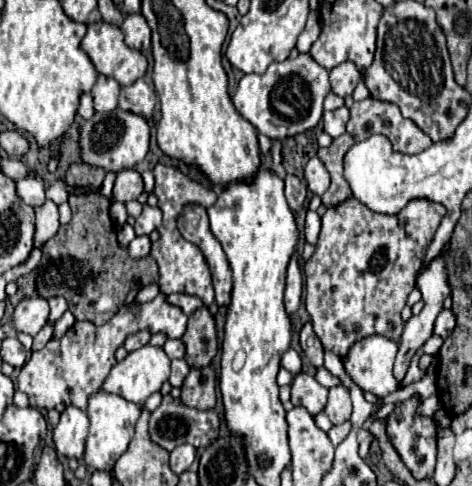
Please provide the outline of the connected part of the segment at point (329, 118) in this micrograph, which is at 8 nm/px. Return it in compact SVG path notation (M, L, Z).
M342 106L332 112L324 112L324 132L328 132L332 138L342 136L348 122L348 108Z

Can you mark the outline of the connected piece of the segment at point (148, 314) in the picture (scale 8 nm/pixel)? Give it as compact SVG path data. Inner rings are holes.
M158 294L148 304L122 306L118 314L102 326L94 326L92 322L74 322L74 326L60 340L50 340L40 352L32 352L30 360L24 364L18 376L18 390L28 394L30 406L34 408L50 410L64 402L86 410L88 396L100 390L110 368L114 366L114 352L130 334L150 330L152 334L162 332L168 338L182 338L186 332L186 322L188 316L180 308L168 304L164 294Z

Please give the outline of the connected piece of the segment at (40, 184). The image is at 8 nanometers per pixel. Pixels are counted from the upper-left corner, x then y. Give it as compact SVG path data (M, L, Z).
M28 170L26 178L18 180L16 188L18 188L18 196L20 196L28 206L38 208L38 206L44 204L44 200L46 200L46 184L44 184L44 180L38 176L36 170Z

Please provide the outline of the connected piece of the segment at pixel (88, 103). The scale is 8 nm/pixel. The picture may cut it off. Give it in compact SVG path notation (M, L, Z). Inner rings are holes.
M82 92L80 104L78 104L78 114L80 114L84 120L92 118L94 108L92 108L92 94L90 94L90 92Z

